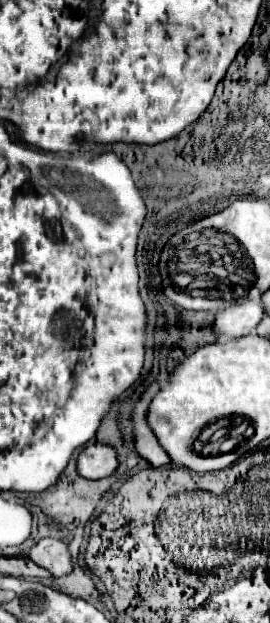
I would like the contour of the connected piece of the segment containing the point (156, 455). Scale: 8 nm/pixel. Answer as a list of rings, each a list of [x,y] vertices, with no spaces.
[[[151,386],[139,400],[137,408],[135,408],[135,448],[137,452],[147,458],[155,468],[157,466],[165,466],[165,464],[171,464],[169,460],[169,454],[161,448],[161,444],[157,444],[157,436],[153,436],[153,430],[149,428],[147,424],[147,410],[145,410],[145,404],[151,402],[151,398],[155,396],[157,388]]]

